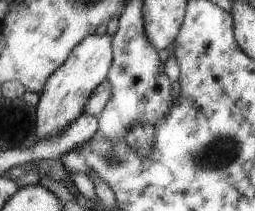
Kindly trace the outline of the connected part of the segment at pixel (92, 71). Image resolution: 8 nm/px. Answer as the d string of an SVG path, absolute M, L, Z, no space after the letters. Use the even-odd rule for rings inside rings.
M105 32L103 35L91 34L73 48L72 56L47 80L37 106L36 136L39 140L51 140L53 136L65 132L79 116L85 112L89 98L102 83L108 80L115 58L113 49L114 35Z

